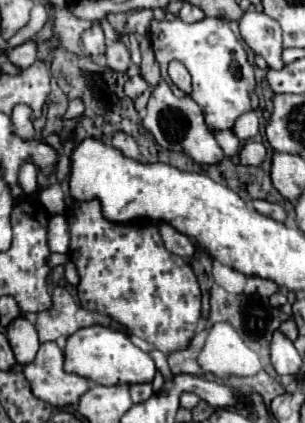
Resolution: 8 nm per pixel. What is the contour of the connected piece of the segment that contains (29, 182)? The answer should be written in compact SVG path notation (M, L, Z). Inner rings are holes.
M26 160L20 166L18 172L18 186L26 192L26 194L34 194L38 190L38 180L36 180L36 166L32 160Z

